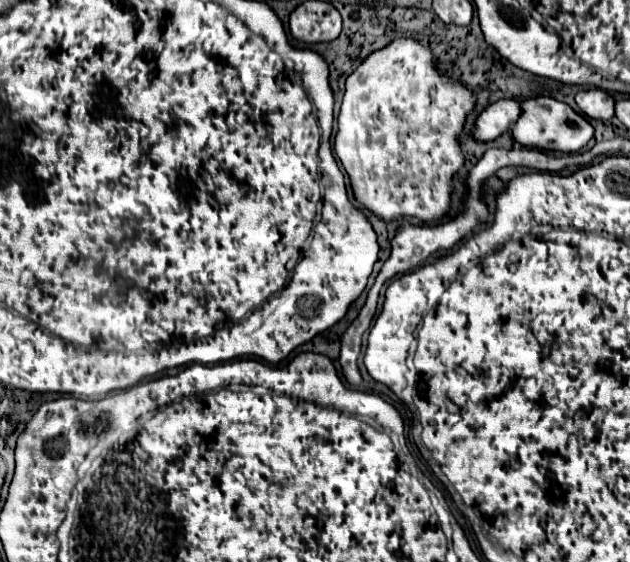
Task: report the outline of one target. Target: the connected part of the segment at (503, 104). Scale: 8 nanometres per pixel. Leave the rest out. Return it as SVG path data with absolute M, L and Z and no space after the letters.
M500 99L486 107L474 129L474 137L480 141L492 141L512 129L522 115L522 101L520 99Z

